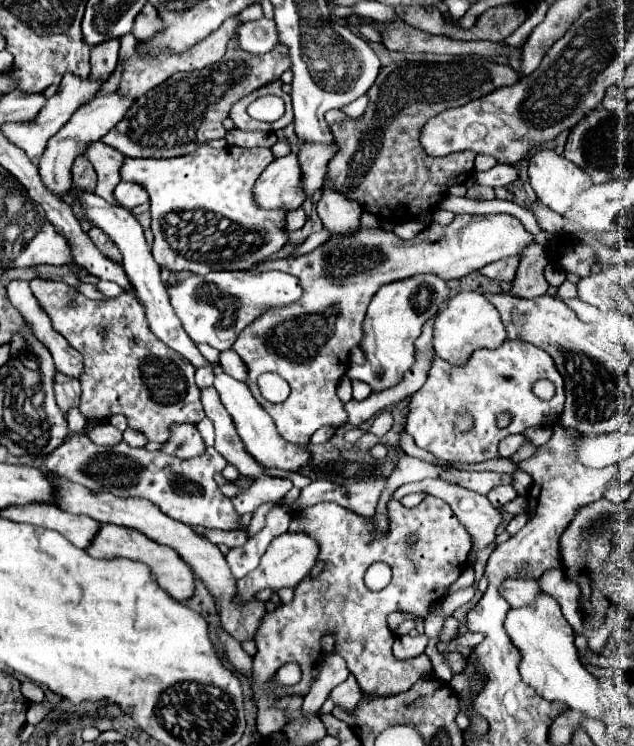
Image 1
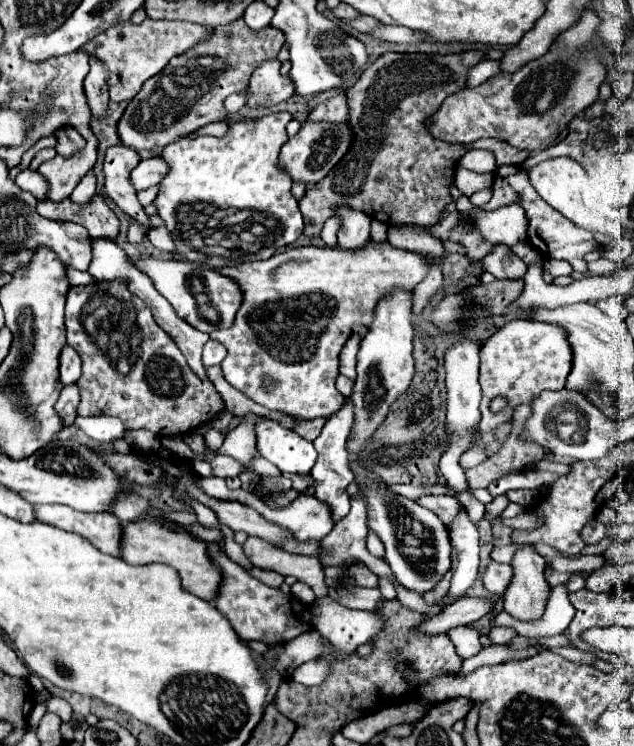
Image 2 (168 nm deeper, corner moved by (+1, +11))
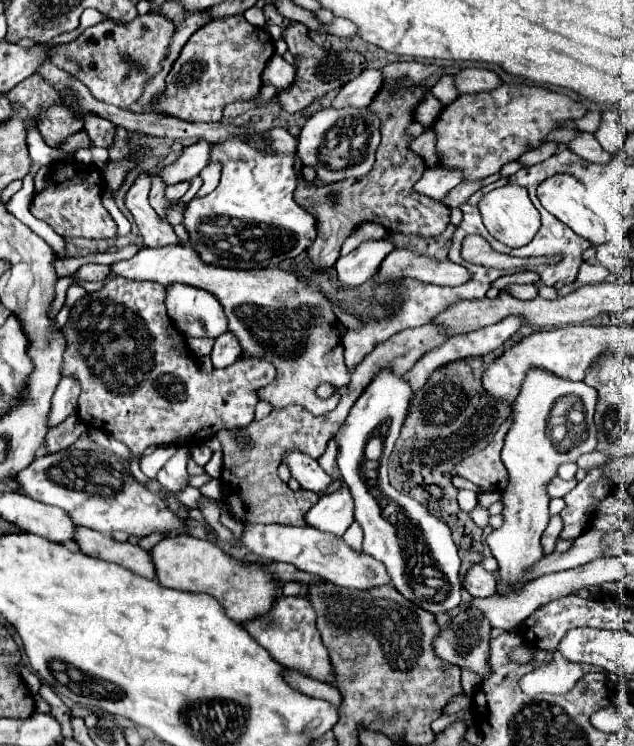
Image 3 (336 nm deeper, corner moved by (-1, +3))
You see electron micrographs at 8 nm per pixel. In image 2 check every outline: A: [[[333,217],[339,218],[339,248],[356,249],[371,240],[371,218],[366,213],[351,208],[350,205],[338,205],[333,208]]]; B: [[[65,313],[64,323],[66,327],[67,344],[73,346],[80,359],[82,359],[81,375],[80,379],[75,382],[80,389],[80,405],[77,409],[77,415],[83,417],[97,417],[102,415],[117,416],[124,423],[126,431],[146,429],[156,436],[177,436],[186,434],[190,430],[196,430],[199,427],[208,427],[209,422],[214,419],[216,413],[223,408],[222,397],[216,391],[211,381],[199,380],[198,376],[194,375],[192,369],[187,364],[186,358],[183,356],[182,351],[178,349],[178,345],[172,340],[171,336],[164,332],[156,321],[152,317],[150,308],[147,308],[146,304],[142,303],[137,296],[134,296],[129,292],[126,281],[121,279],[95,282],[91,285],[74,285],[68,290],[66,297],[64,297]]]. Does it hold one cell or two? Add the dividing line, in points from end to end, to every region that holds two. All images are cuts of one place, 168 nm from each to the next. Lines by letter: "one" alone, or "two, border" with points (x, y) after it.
A: one
B: one

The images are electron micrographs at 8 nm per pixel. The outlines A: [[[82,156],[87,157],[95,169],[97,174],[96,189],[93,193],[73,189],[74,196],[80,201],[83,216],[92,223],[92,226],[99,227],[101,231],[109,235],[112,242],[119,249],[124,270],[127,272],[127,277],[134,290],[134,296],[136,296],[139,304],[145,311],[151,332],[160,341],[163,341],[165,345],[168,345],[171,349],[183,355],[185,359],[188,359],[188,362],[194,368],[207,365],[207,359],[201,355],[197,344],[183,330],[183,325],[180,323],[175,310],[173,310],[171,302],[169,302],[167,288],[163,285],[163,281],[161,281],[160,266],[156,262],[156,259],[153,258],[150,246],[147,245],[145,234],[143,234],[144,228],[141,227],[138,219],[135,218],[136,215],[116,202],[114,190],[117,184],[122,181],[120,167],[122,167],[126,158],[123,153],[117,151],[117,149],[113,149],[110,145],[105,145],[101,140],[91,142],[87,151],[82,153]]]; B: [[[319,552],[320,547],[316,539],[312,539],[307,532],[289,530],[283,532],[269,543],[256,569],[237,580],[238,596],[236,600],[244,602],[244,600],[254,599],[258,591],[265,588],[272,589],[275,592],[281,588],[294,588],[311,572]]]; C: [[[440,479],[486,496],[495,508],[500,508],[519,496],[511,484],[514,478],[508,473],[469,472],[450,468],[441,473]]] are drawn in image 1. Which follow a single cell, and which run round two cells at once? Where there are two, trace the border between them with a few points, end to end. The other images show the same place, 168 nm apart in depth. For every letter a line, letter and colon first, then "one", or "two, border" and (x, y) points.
A: two, border (93, 192), (109, 203), (120, 205)
B: one
C: two, border (510, 484), (506, 483), (495, 486), (485, 495)

